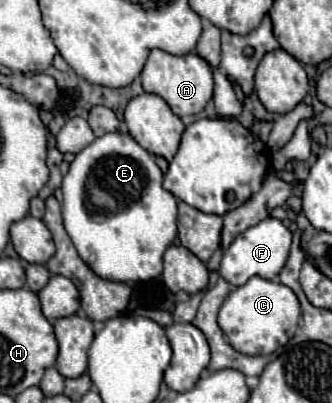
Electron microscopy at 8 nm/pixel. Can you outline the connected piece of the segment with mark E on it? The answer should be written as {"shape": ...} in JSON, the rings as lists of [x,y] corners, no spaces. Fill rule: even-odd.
{"shape":[[[107,133],[97,137],[83,153],[77,153],[69,173],[63,177],[63,221],[65,229],[89,269],[109,281],[151,281],[161,275],[163,253],[177,235],[177,201],[161,187],[163,173],[153,157],[129,135]]]}

